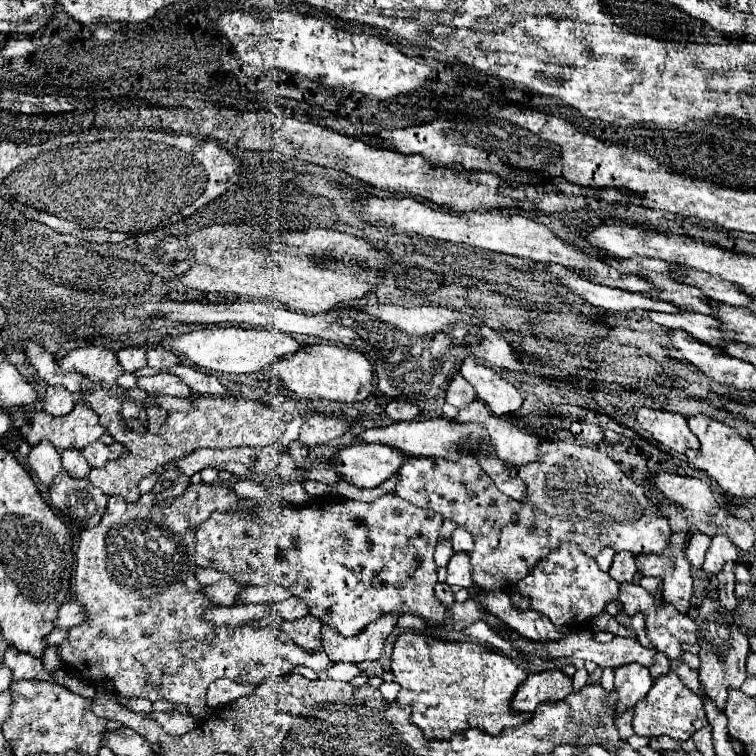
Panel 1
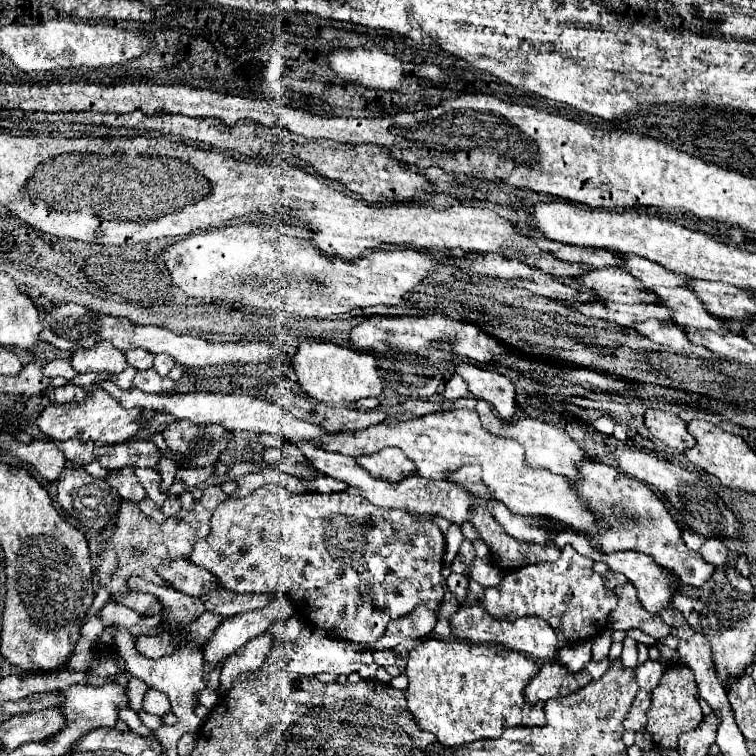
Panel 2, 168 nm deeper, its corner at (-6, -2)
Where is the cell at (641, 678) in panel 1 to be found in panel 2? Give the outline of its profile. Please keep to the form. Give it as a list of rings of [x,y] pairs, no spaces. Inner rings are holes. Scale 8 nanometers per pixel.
[[[645,661],[643,665],[637,665],[635,667],[635,677],[637,677],[637,683],[643,691],[653,691],[655,685],[659,685],[659,677],[663,675],[663,663],[661,661]]]

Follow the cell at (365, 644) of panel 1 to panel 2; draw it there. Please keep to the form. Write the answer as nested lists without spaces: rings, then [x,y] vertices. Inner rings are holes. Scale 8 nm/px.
[[[417,605],[407,617],[401,617],[387,625],[385,635],[369,645],[371,649],[385,649],[385,647],[397,647],[401,641],[407,639],[423,639],[433,633],[437,621],[437,611],[427,609],[427,605]]]

